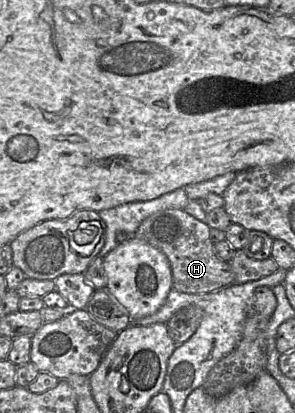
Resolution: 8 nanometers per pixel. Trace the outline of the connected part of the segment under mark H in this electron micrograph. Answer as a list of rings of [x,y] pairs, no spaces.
[[[166,209],[150,215],[141,222],[133,236],[166,256],[171,268],[172,288],[179,292],[209,293],[234,283],[229,263],[215,254],[210,227],[182,209]]]

